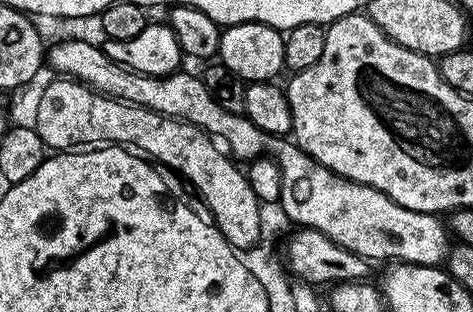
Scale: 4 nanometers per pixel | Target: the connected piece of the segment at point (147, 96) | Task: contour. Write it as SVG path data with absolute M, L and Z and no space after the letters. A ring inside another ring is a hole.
M63 40L60 42L60 44L53 45L52 48L50 45L50 47L48 47L45 52L45 64L48 69L51 67L52 70L55 71L55 74L58 74L60 77L77 80L80 84L87 85L87 87L91 88L94 92L100 92L102 96L107 96L110 98L110 100L121 100L125 104L135 104L139 108L148 108L149 110L153 110L162 116L172 116L174 120L183 120L187 124L192 124L193 126L202 128L208 136L226 145L226 147L229 149L230 155L234 157L236 161L250 162L266 156L275 160L277 162L277 166L281 170L281 174L283 175L281 195L279 196L277 204L278 207L283 207L284 214L287 215L288 218L291 219L293 223L295 223L295 226L298 226L299 228L316 228L317 230L321 230L321 234L325 234L325 238L333 238L333 242L337 242L337 246L345 246L345 250L349 250L353 254L357 254L361 257L362 260L366 260L368 262L374 262L374 260L387 260L386 262L420 264L421 266L429 266L430 268L433 268L442 265L444 261L446 261L453 247L453 240L449 235L448 225L444 223L444 221L440 219L436 213L414 212L405 206L401 206L397 202L393 202L393 198L389 198L385 194L381 194L381 190L370 188L368 184L358 184L352 180L347 180L344 178L344 176L335 175L335 173L331 172L328 168L317 163L317 161L315 161L314 158L312 158L309 154L302 152L298 144L295 143L294 139L284 138L281 136L270 136L270 134L268 134L265 130L261 130L257 126L253 126L253 122L247 119L246 116L237 112L230 112L229 110L225 110L225 108L221 106L221 104L217 102L217 100L213 98L211 94L209 94L209 90L205 90L205 82L203 81L202 75L195 73L194 76L194 74L191 72L183 72L184 70L176 70L170 72L170 74L167 76L150 76L149 74L141 74L137 70L129 70L125 66L121 66L117 62L113 62L113 58L109 58L109 54L105 54L105 50L98 43L90 44L90 42L87 40Z

